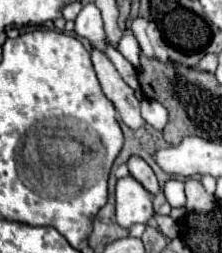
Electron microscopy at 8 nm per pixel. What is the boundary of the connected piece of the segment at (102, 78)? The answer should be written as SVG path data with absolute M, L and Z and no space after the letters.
M91 52L91 60L97 72L97 78L101 82L103 94L113 102L115 110L119 112L121 120L137 130L145 124L145 120L139 114L139 100L135 98L135 92L125 84L125 80L119 76L119 72L115 72L115 66L111 64L111 60L107 60L107 56L103 56L103 52Z

